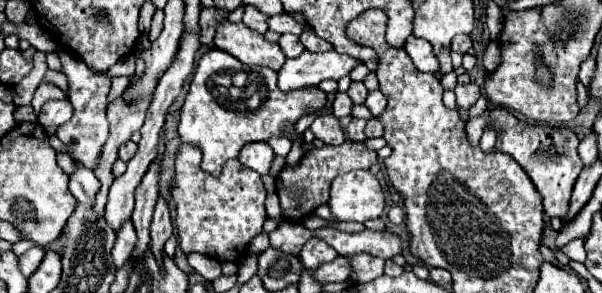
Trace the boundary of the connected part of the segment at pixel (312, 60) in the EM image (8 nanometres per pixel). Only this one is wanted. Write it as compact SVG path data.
M303 51L303 55L287 59L279 69L279 87L283 91L295 91L319 85L325 79L339 81L361 63L363 61L357 61L349 55L341 55L337 51L327 51L327 53Z

